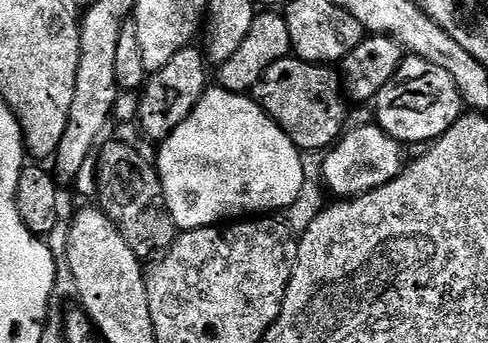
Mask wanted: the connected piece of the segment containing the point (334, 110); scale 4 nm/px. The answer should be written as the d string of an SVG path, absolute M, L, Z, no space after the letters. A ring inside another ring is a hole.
M295 57L274 61L254 84L250 95L301 152L327 152L346 130L344 122L348 119L349 104L342 90L342 80L331 66L307 63Z

